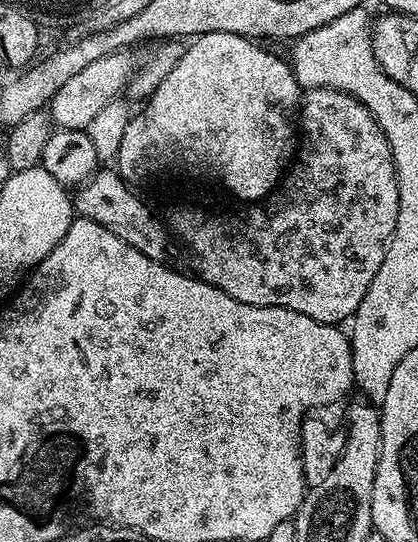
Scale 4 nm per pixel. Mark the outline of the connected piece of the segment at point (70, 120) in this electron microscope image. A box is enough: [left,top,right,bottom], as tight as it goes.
[50,49,138,131]

